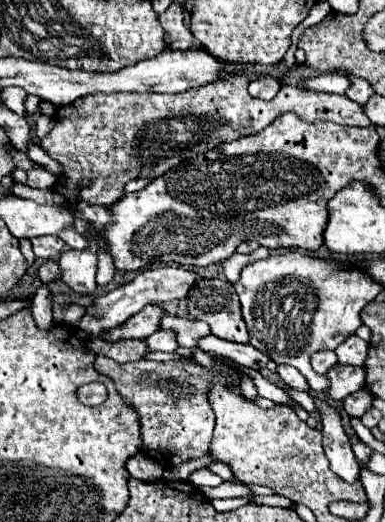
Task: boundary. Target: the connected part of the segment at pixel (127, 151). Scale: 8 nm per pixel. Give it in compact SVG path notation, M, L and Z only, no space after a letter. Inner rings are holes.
M230 72L220 80L214 80L202 88L190 88L178 94L158 94L158 92L118 92L118 94L90 94L82 100L76 100L68 108L60 108L54 116L52 132L40 140L40 148L62 166L62 172L56 174L54 192L64 198L64 208L70 212L76 210L80 202L88 202L90 206L108 206L118 202L124 196L126 182L134 178L158 178L166 174L170 168L178 166L182 160L192 158L200 152L212 150L222 142L238 140L240 136L258 134L278 116L294 112L306 122L328 120L336 124L350 124L350 126L368 126L368 116L364 108L344 94L328 94L328 92L308 92L296 86L284 86L276 98L262 100L248 94L248 76L240 72ZM82 180L90 180L90 186L80 186Z

